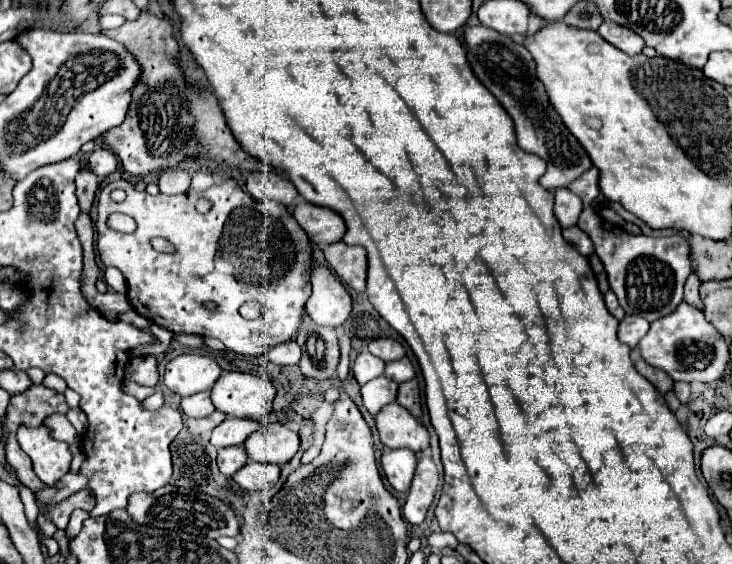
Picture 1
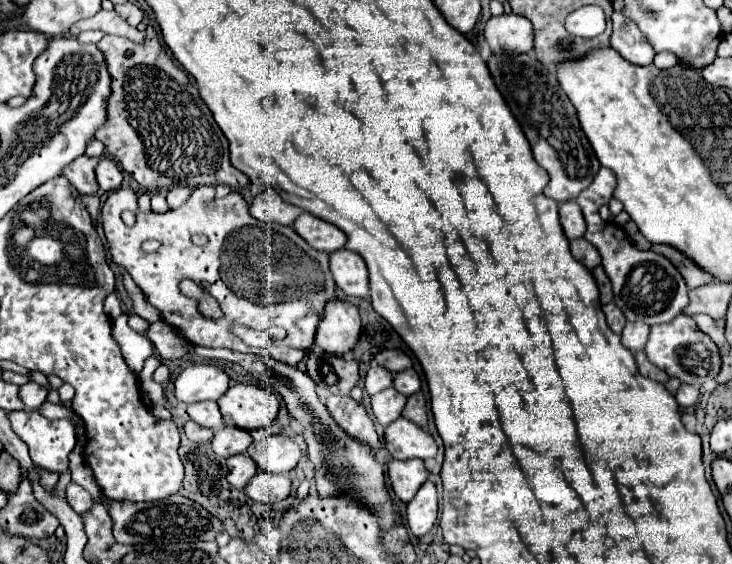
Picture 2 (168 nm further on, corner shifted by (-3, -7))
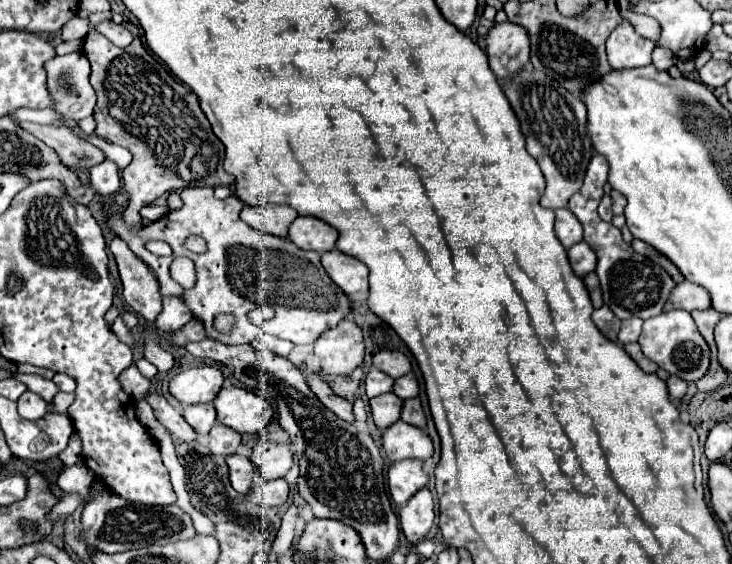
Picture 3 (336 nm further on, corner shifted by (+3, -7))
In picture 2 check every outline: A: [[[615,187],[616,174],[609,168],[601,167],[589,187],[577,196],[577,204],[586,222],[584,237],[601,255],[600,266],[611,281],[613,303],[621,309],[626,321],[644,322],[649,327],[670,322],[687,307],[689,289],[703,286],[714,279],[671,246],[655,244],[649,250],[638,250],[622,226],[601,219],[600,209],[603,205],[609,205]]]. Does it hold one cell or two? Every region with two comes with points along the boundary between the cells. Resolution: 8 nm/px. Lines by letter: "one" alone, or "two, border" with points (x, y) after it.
A: two, border (650, 249), (663, 255), (670, 262), (679, 272), (688, 289)

